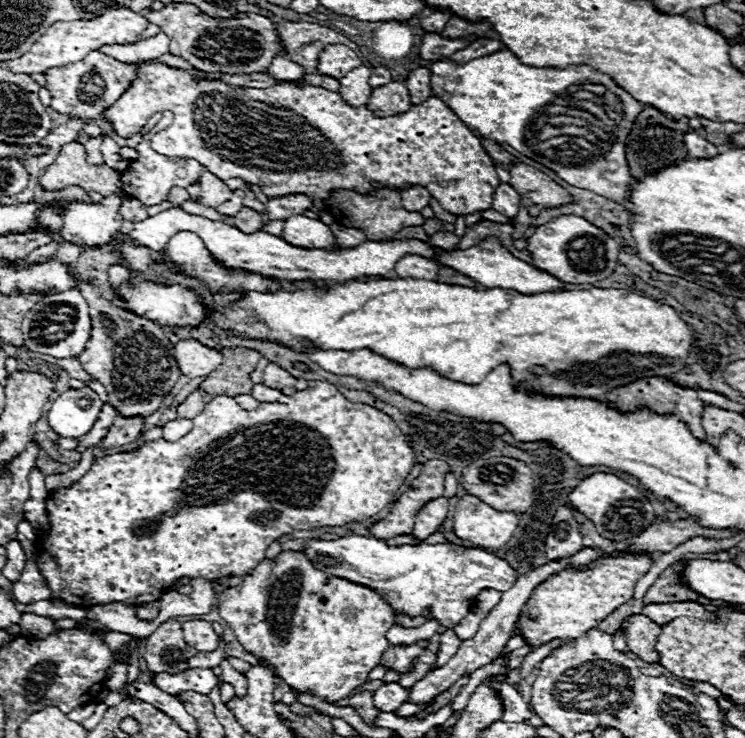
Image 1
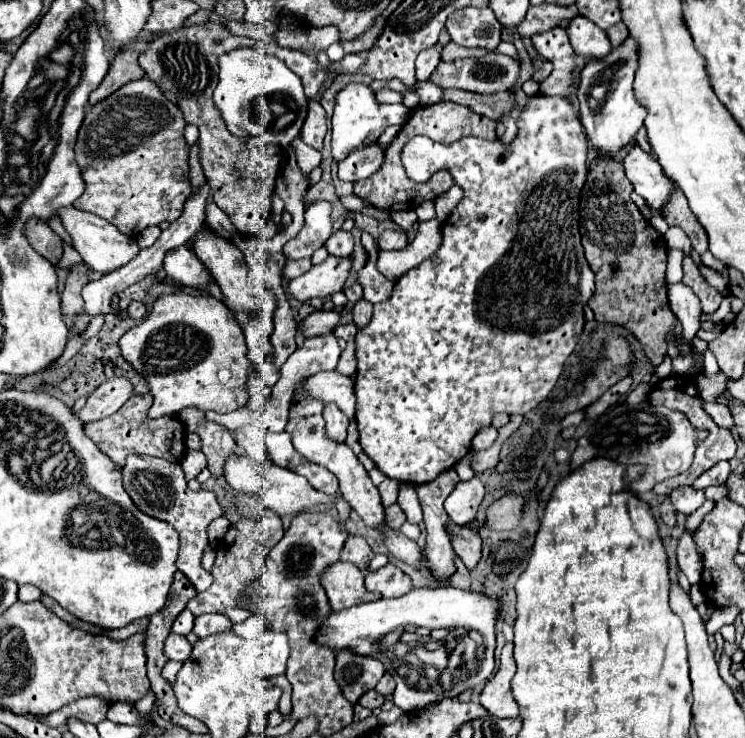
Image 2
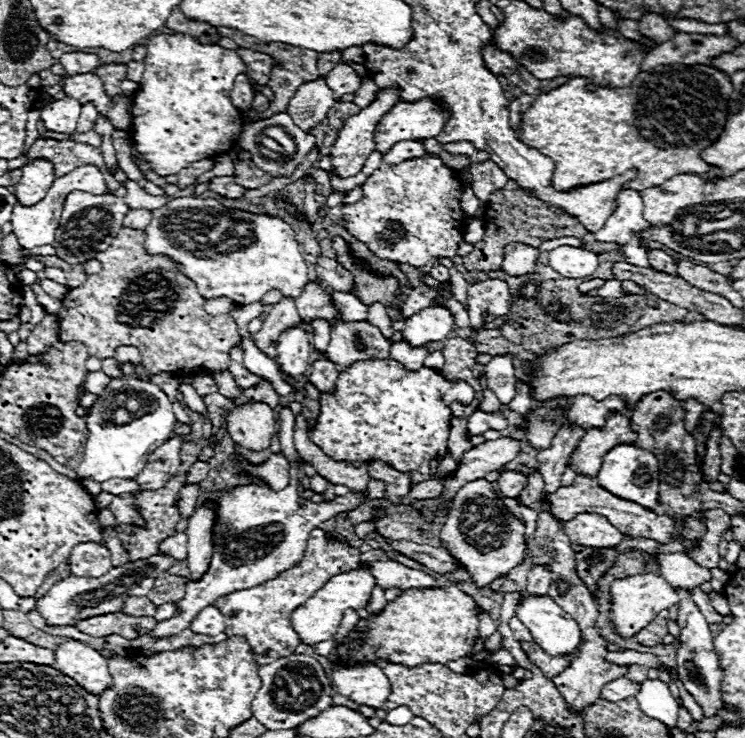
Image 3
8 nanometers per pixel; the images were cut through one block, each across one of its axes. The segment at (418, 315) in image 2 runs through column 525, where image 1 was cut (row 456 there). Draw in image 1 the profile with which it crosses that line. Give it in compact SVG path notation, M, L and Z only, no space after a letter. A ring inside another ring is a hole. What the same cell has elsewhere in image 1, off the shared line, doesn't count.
M312 380L308 382L306 390L300 390L294 396L288 396L288 404L260 402L256 410L242 410L234 398L216 396L194 418L194 426L184 438L176 442L166 442L166 440L146 442L132 452L112 454L112 456L94 460L92 468L74 486L50 492L48 504L46 504L48 516L50 516L50 530L44 538L38 536L38 542L36 542L38 566L48 586L52 588L52 598L70 602L74 606L84 606L84 608L90 608L96 604L110 604L110 602L128 602L130 598L138 598L144 594L152 594L154 598L160 598L182 576L206 578L210 582L218 578L228 578L228 576L246 576L256 568L256 564L260 564L266 558L266 548L284 534L292 534L294 530L344 526L348 522L362 522L366 518L372 518L392 502L396 490L404 484L412 466L414 466L414 452L408 446L408 440L400 432L396 422L388 414L368 404L346 400L342 392L338 392L338 388L330 382ZM306 426L318 432L322 438L306 438Z

